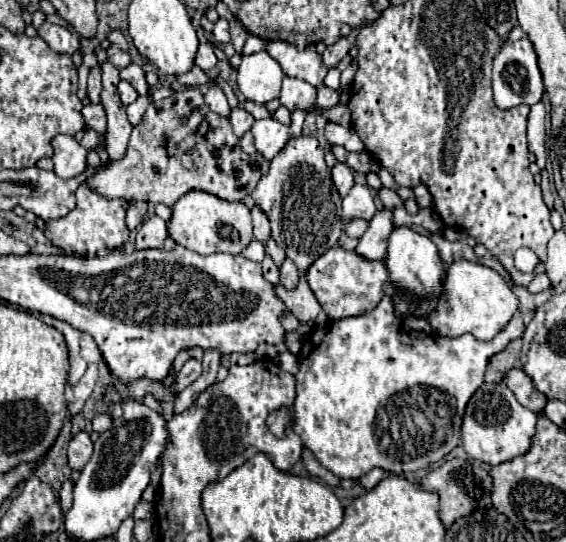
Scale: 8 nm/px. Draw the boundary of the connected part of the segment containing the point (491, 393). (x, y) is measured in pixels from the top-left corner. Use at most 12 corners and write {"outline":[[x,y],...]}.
{"outline":[[484,383],[462,423],[464,451],[500,465],[526,455],[538,413]]}

